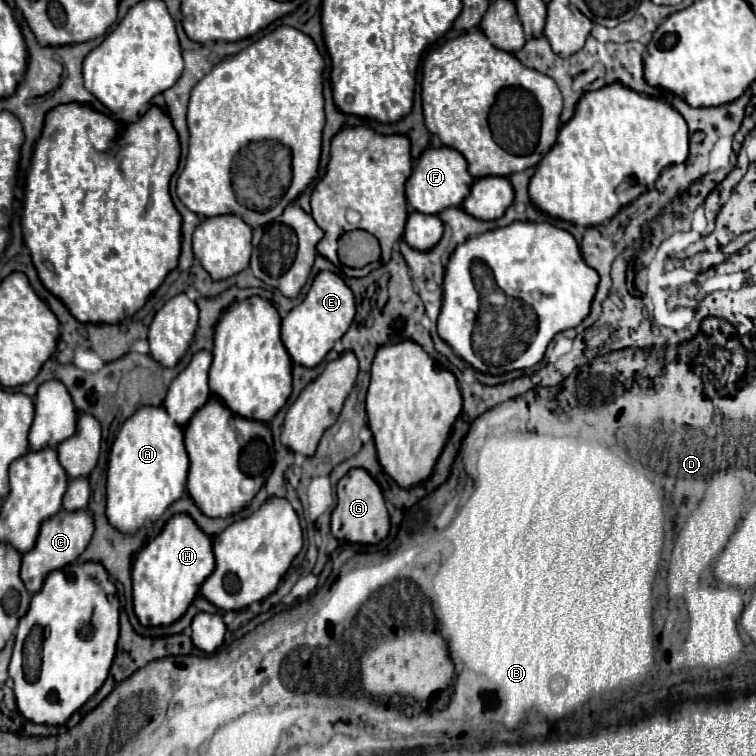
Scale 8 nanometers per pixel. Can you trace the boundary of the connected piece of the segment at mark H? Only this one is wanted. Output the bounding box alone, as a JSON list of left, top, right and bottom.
[133,516,215,626]

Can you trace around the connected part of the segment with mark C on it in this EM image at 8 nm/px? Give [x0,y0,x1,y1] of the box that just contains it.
[21,510,93,594]

